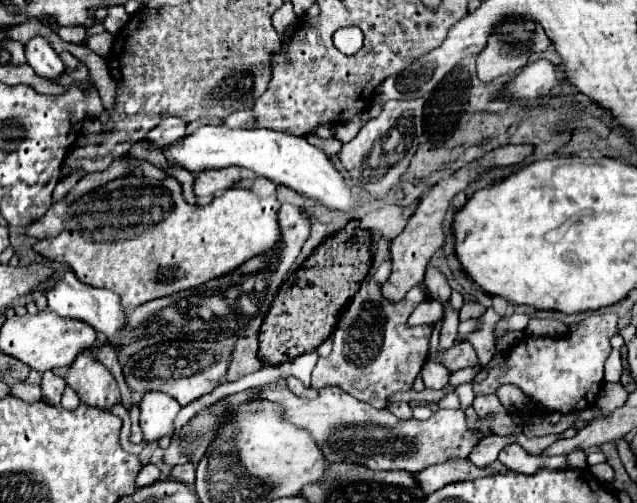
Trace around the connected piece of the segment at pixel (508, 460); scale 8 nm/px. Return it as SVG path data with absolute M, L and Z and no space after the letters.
M507 444L499 452L499 462L505 464L507 468L523 474L535 474L543 468L565 468L567 458L541 458L541 456L531 456L527 454L519 444Z

